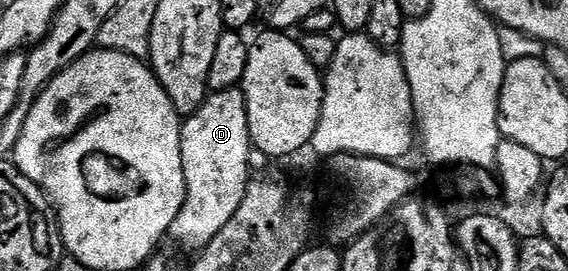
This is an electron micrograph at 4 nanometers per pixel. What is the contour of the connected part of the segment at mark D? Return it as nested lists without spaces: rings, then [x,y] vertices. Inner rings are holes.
[[[214,90],[195,113],[181,123],[181,151],[185,177],[185,203],[171,224],[169,234],[181,246],[200,252],[239,212],[251,180],[249,121],[245,91]]]

